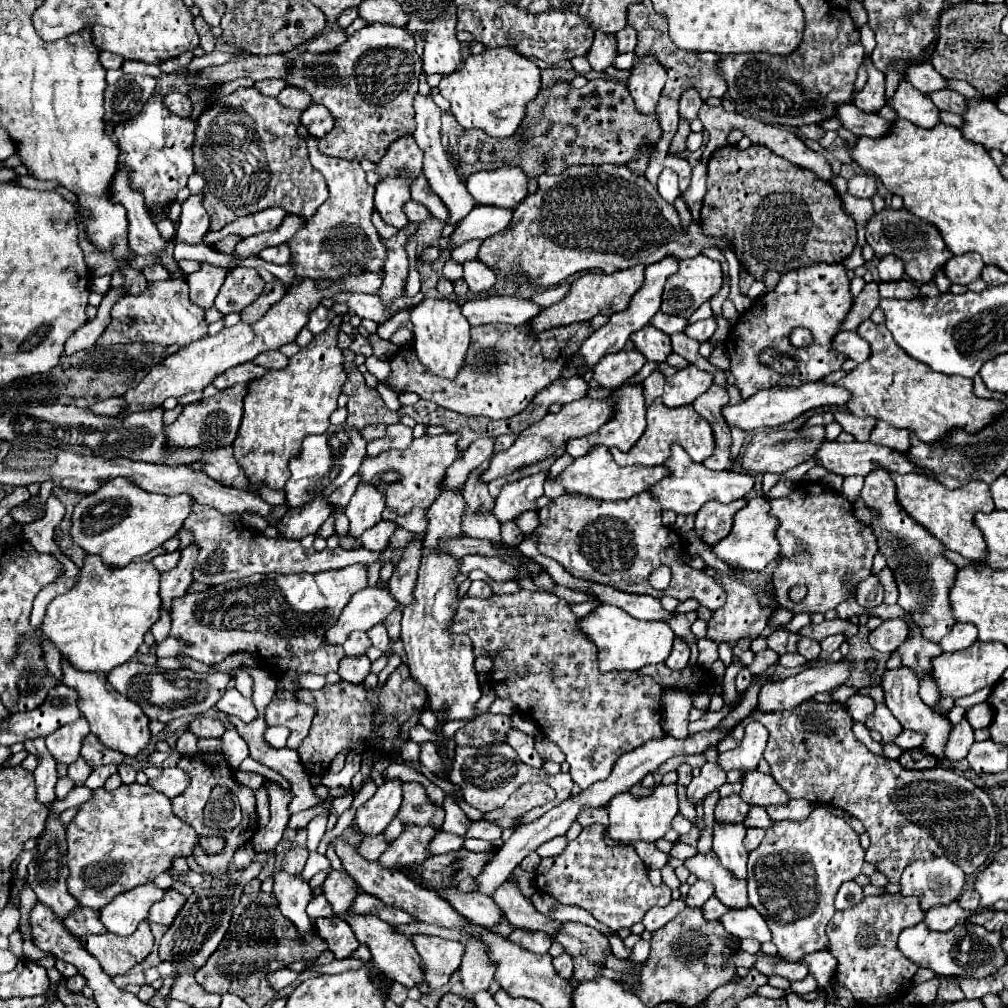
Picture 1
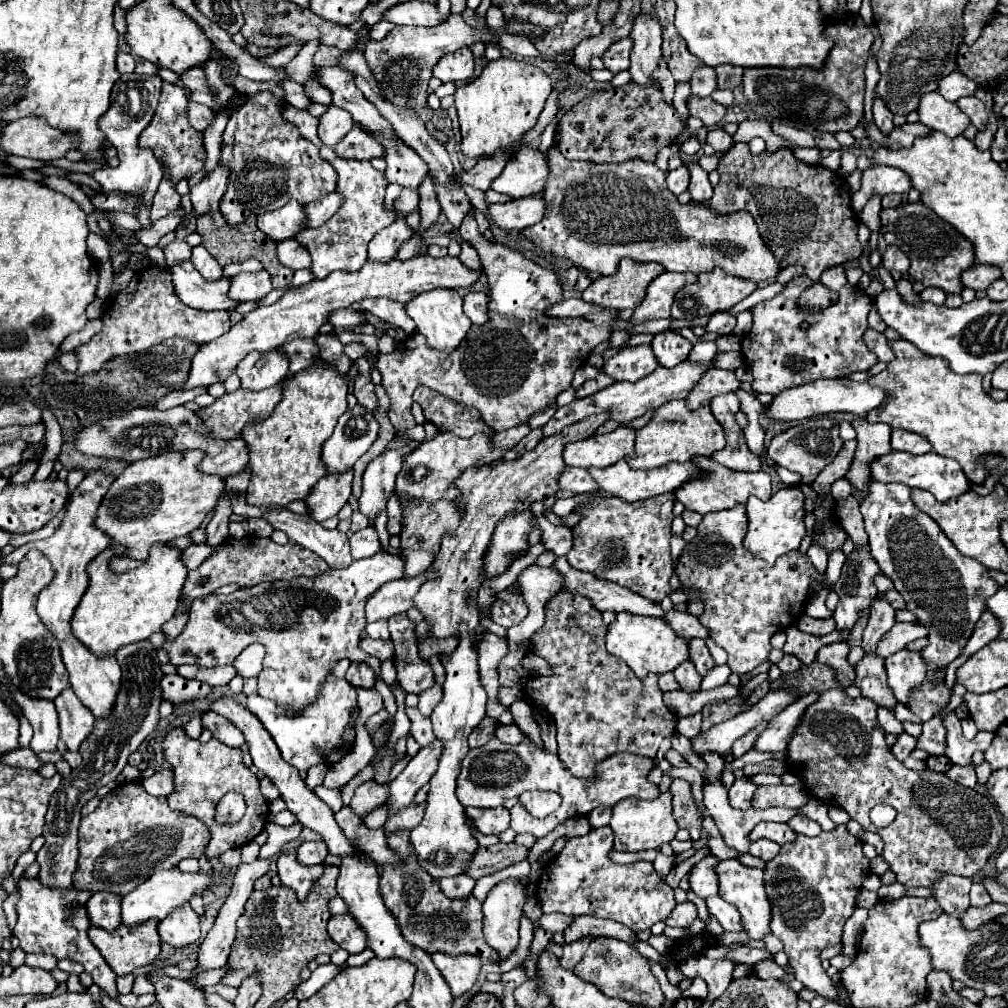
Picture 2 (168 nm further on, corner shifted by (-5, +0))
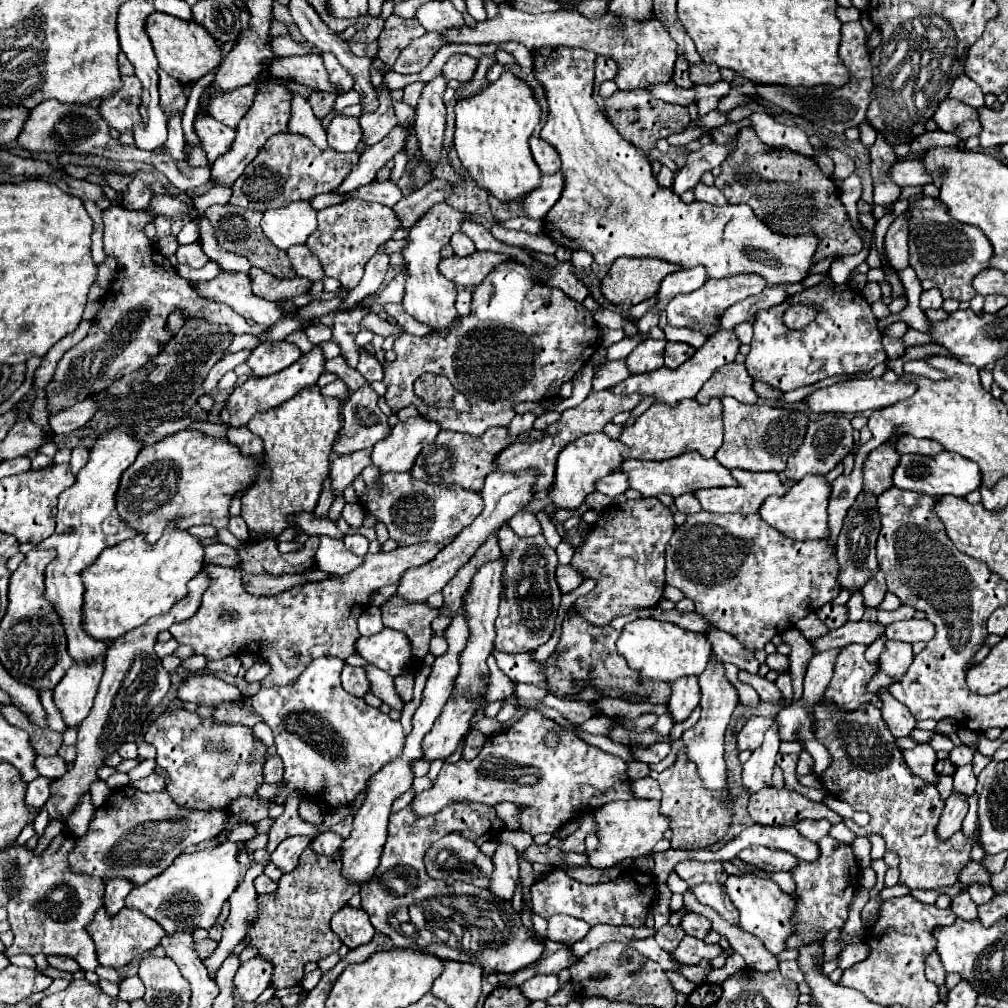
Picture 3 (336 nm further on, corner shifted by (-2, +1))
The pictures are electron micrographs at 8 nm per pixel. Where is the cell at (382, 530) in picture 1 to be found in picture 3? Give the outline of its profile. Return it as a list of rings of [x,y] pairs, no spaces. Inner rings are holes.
[[[346,534],[344,544],[356,556],[366,556],[368,554],[368,540],[364,536],[360,536],[360,534]]]

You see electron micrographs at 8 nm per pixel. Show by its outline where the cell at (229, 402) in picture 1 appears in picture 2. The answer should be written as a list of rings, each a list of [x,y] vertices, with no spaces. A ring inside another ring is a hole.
[[[273,385],[273,387],[267,387],[263,391],[251,391],[251,389],[237,389],[233,393],[225,393],[221,399],[217,399],[213,405],[197,411],[199,417],[203,417],[203,423],[213,429],[213,437],[219,437],[219,439],[235,439],[235,437],[241,437],[241,431],[243,427],[247,425],[247,421],[263,421],[267,419],[273,409],[277,407],[277,403],[281,401],[281,385]]]

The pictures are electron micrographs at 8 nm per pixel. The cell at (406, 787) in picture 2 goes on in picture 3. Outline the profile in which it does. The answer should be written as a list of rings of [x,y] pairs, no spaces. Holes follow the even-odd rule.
[[[454,696],[444,706],[440,718],[422,740],[424,760],[446,760],[458,746],[460,738],[468,732],[472,714],[478,710],[482,698],[468,700],[468,696]]]

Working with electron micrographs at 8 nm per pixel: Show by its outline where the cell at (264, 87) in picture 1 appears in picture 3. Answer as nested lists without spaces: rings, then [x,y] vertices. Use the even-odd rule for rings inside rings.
[[[314,90],[306,100],[308,100],[308,104],[312,106],[314,114],[316,114],[318,118],[324,118],[324,116],[330,112],[330,108],[332,108],[332,104],[334,104],[334,100],[336,100],[336,96],[334,96],[334,94],[330,94],[330,92]]]

